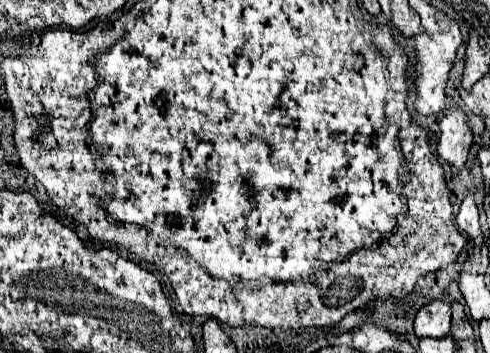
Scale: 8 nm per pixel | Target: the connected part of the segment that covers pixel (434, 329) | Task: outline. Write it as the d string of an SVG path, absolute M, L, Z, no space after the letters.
M434 299L416 313L414 331L418 337L444 337L450 331L450 303Z

